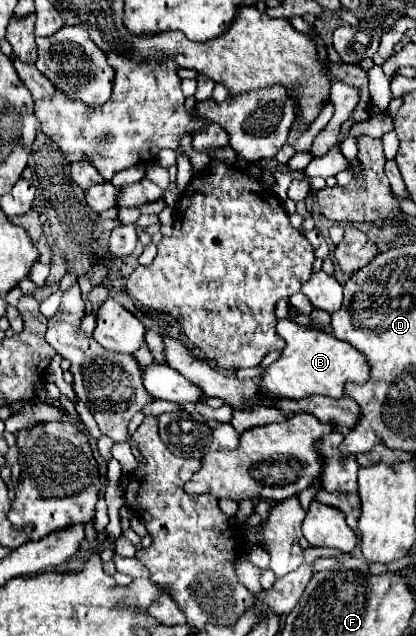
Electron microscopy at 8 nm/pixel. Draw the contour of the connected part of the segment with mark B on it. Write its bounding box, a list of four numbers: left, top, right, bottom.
[259,319,369,401]

